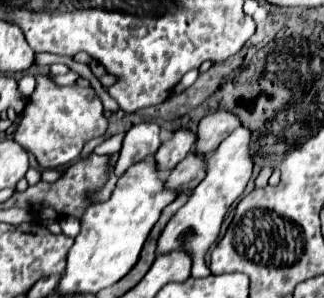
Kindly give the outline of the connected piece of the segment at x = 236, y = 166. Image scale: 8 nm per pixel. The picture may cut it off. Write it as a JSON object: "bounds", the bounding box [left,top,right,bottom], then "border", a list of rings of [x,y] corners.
{"bounds":[157,127,253,261],"border":[[[245,127],[235,129],[213,153],[205,159],[205,179],[193,189],[189,201],[171,217],[171,221],[165,225],[163,233],[157,239],[157,255],[165,255],[171,251],[185,251],[193,255],[193,261],[203,261],[207,249],[217,241],[219,229],[223,223],[223,217],[231,203],[241,197],[245,191],[245,185],[251,177],[253,163],[249,155],[249,143],[251,143],[251,131]]]}

